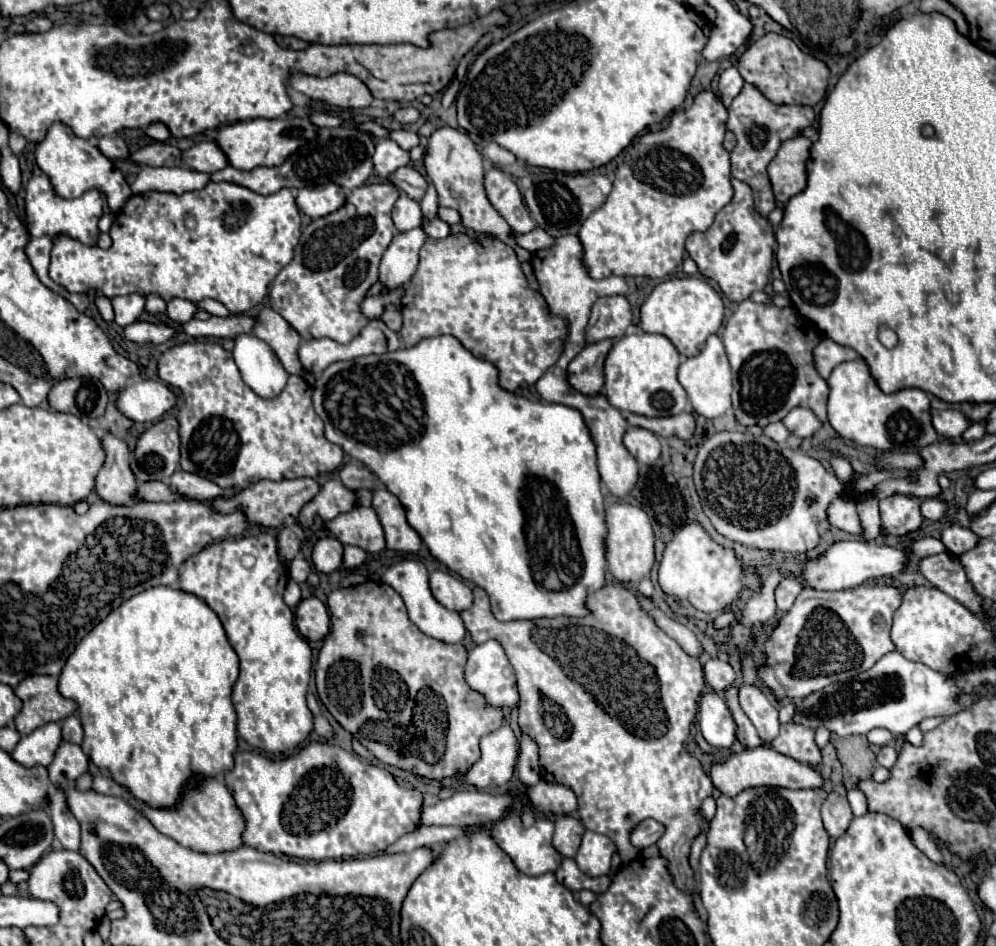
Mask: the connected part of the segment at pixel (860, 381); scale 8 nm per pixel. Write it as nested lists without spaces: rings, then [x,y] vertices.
[[[862,359],[840,363],[832,371],[828,385],[828,421],[840,437],[880,451],[910,451],[938,441],[926,391],[910,387],[888,395],[876,385],[868,365]]]

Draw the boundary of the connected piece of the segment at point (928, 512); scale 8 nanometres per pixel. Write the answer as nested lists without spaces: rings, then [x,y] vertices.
[[[924,499],[922,501],[922,515],[925,519],[938,521],[946,515],[948,511],[948,503],[944,499]]]

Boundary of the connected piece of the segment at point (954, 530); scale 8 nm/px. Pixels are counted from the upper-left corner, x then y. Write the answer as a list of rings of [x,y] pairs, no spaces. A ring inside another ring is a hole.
[[[948,525],[942,531],[942,543],[946,549],[954,555],[962,555],[966,551],[973,549],[978,543],[978,537],[969,528],[958,527],[958,525]]]

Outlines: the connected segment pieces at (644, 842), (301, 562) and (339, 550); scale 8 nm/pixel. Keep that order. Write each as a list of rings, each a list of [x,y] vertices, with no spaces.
[[[644,819],[644,821],[638,825],[638,829],[634,829],[632,835],[630,835],[632,845],[638,847],[638,849],[650,847],[650,845],[654,845],[654,843],[662,837],[662,831],[664,831],[662,823],[654,821],[654,819]]]
[[[298,555],[294,561],[292,561],[292,565],[290,565],[290,577],[296,581],[296,583],[304,583],[306,579],[308,579],[308,575],[310,575],[310,565],[306,563],[306,559],[302,557],[302,555]]]
[[[326,535],[316,541],[312,549],[312,563],[320,573],[330,575],[332,571],[342,567],[344,543],[340,543],[334,535]]]

